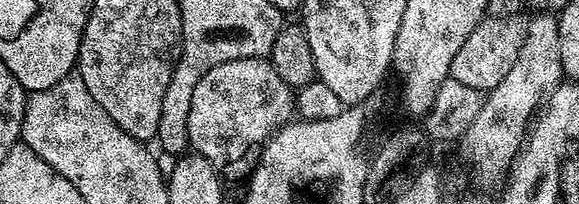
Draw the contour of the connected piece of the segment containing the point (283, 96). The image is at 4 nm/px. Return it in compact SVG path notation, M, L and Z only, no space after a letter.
M267 56L234 59L206 71L206 75L202 75L198 87L194 87L190 119L188 120L188 139L191 148L206 159L210 159L212 166L220 172L221 178L225 182L231 183L231 181L238 180L244 172L245 176L259 165L262 150L260 133L264 139L271 138L274 133L272 121L276 127L283 126L286 121L284 113L290 111L292 113L293 109L293 90Z

